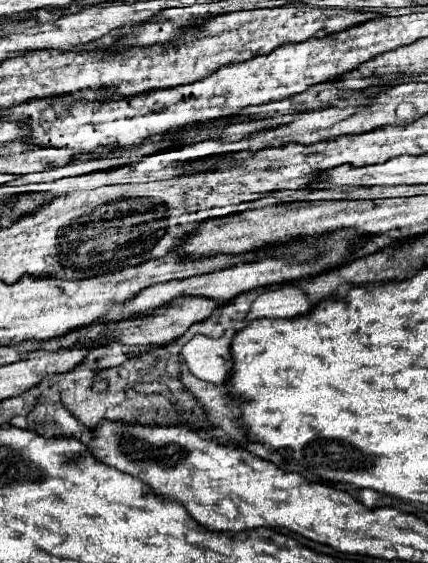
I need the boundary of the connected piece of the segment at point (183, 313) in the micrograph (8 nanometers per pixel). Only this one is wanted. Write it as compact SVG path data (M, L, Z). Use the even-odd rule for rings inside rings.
M201 296L177 298L177 300L155 309L151 316L137 316L133 320L123 320L119 323L117 332L113 332L111 340L117 340L121 344L135 344L135 346L151 346L151 344L161 346L161 344L167 344L169 340L179 338L191 324L207 320L217 308L219 306L211 298L201 298Z

